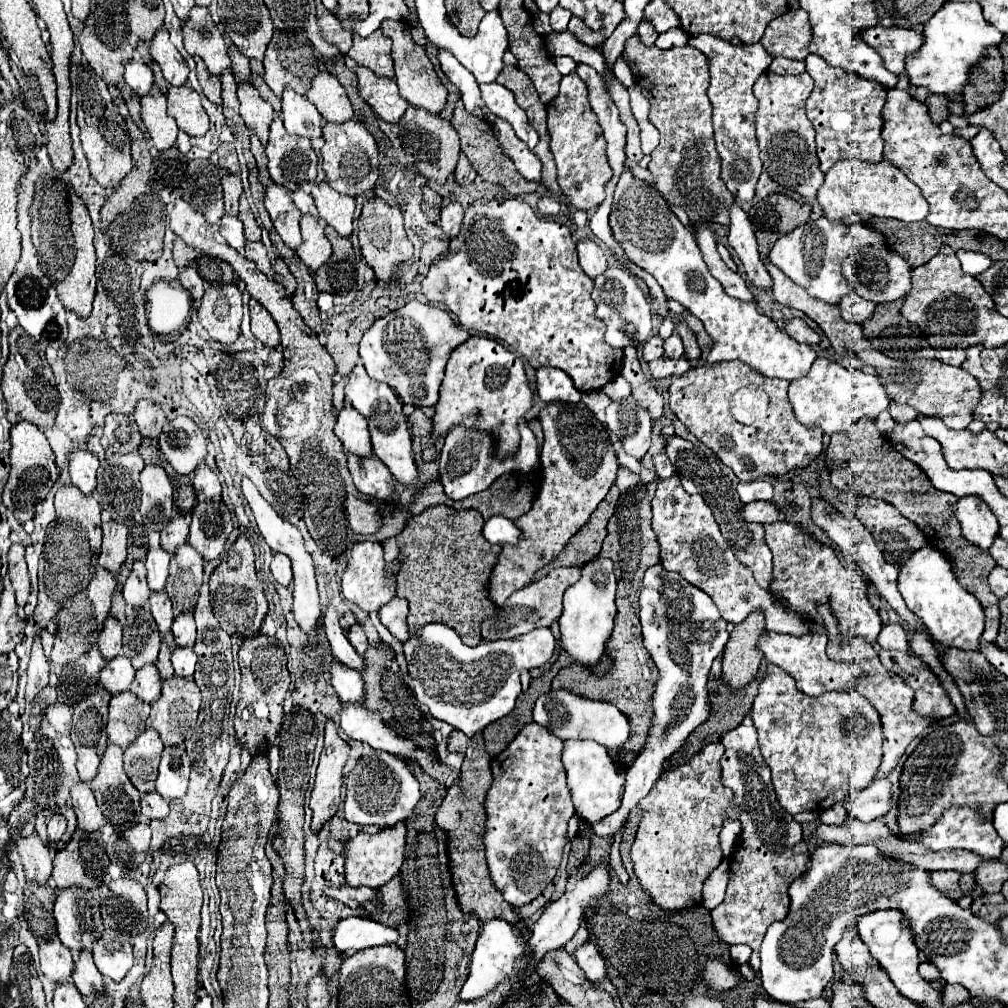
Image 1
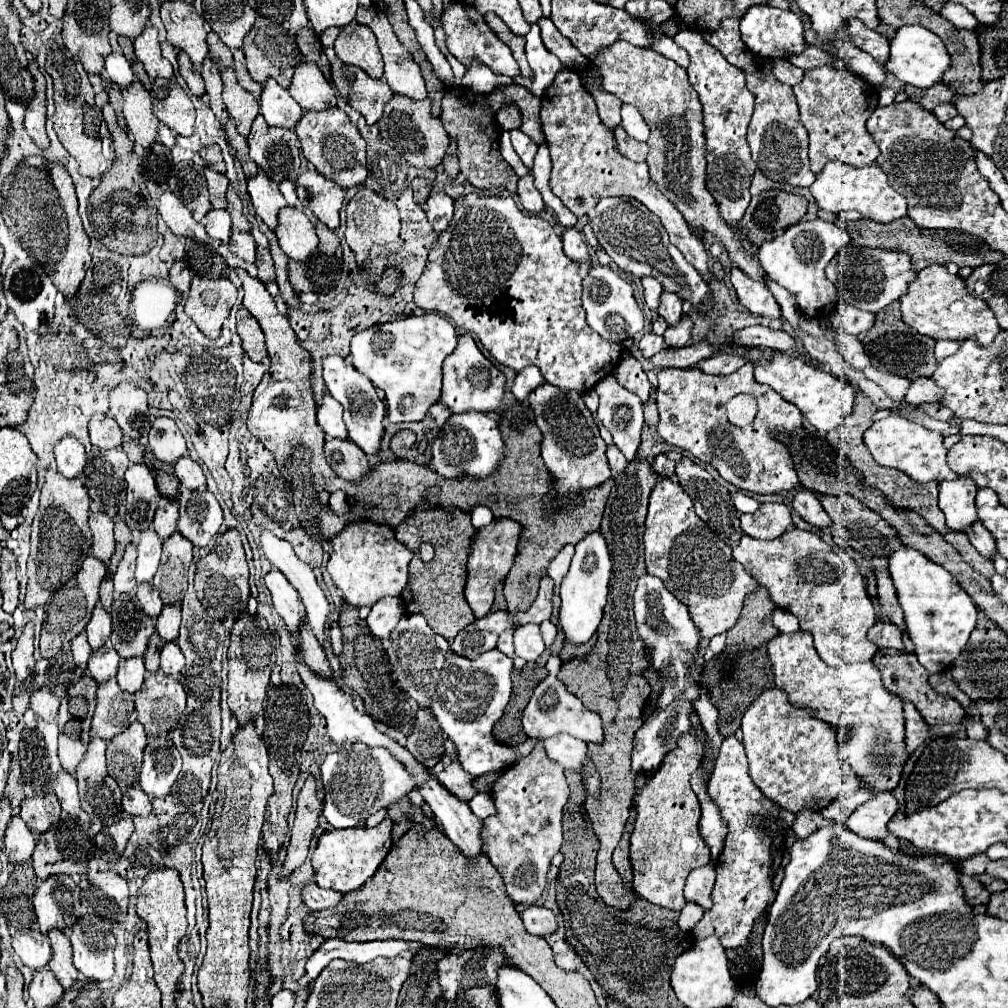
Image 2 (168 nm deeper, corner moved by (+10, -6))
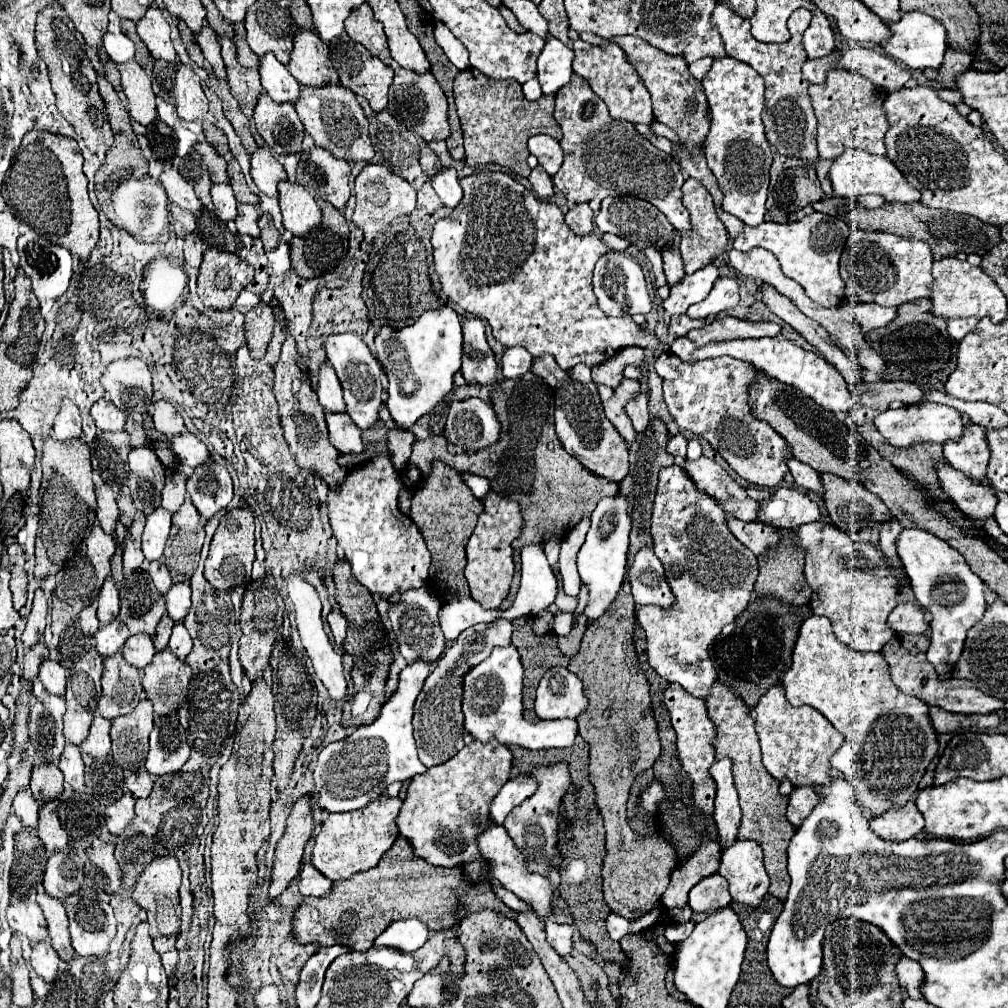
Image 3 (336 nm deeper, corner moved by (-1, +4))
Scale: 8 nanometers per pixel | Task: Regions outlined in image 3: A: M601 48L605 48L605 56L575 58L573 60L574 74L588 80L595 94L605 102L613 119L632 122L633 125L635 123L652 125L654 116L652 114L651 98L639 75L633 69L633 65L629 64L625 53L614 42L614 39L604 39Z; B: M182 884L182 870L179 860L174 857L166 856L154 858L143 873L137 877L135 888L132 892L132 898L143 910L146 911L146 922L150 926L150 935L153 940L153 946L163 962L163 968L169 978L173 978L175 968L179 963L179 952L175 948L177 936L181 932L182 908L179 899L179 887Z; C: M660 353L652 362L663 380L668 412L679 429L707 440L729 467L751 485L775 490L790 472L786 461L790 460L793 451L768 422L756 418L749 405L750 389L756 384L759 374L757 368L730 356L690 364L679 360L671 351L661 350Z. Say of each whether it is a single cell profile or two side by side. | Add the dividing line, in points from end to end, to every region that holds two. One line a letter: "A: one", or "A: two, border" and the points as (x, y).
A: one
B: one
C: one

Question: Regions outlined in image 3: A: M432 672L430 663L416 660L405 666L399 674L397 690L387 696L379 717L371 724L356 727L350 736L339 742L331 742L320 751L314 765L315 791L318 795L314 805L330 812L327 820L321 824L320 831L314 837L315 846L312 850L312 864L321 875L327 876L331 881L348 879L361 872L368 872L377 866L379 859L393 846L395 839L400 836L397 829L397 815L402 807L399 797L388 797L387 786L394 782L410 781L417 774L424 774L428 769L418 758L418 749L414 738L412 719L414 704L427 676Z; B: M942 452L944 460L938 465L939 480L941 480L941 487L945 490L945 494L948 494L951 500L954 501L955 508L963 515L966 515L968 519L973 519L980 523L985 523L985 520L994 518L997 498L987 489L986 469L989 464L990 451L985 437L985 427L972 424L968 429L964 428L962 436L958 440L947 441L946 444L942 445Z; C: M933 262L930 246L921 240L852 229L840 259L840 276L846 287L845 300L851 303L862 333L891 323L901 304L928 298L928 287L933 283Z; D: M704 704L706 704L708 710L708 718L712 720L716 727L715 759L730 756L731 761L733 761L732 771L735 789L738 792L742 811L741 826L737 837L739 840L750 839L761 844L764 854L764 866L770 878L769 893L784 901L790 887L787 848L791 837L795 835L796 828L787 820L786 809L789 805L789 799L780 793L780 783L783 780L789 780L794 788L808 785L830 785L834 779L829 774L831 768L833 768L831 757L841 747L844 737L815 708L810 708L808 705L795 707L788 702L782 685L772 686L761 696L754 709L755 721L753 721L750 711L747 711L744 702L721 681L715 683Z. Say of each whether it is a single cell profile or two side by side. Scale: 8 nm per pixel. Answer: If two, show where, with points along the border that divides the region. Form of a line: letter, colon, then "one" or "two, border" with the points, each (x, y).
A: two, border (384, 794), (379, 795), (363, 808), (341, 813), (330, 813)
B: two, border (944, 459), (955, 470), (963, 472), (974, 482), (986, 485)
C: two, border (852, 305), (858, 302), (874, 302), (882, 306), (896, 307)
D: two, border (754, 721), (753, 726), (759, 743), (762, 764), (766, 771), (779, 783)

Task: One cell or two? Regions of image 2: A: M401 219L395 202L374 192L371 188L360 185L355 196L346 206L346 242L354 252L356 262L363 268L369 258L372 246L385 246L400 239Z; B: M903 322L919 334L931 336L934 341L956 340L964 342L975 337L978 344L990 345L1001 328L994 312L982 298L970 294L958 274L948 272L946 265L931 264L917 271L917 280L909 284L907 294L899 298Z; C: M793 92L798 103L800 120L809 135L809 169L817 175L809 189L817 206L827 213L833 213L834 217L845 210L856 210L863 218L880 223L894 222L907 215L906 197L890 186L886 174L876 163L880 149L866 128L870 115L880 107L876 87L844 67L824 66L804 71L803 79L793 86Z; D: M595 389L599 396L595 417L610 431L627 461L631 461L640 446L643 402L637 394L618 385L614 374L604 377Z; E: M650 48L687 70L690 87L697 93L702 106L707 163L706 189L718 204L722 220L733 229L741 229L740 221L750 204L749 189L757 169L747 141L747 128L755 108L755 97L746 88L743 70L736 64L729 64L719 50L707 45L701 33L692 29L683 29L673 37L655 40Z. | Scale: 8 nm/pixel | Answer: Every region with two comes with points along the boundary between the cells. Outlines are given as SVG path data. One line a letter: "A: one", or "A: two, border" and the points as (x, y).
A: one
B: one
C: two, border (875, 163), (854, 166), (838, 159), (832, 159), (817, 175)
D: one
E: two, border (673, 37), (689, 56), (687, 69)

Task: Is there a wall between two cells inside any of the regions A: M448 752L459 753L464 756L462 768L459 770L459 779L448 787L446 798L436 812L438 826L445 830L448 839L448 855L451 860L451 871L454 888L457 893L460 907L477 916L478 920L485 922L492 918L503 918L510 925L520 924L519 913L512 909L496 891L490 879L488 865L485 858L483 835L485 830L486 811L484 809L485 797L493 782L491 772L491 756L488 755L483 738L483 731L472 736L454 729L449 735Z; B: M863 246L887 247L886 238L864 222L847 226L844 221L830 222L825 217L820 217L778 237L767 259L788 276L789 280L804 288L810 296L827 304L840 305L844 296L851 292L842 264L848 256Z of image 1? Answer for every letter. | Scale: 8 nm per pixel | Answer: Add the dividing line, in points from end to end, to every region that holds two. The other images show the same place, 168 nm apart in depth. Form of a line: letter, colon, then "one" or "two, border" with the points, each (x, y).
A: one
B: one

